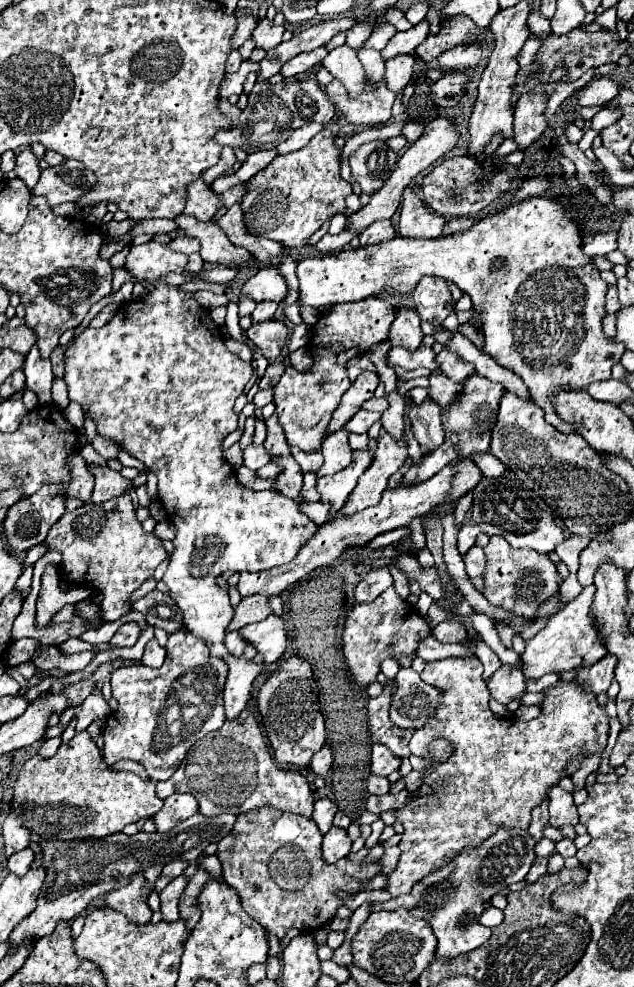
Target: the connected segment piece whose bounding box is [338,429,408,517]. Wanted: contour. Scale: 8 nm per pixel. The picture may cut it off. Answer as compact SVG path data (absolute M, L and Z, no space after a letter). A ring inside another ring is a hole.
M382 429L378 437L376 457L370 469L362 473L358 479L354 491L346 499L346 507L338 511L338 515L354 515L366 507L374 507L380 503L380 497L388 485L388 477L398 471L408 455L408 441L406 437L402 441L396 441L394 437L388 437L388 433Z

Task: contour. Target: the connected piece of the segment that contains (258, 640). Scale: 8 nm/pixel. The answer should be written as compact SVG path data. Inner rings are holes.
M276 615L242 627L240 635L264 655L266 665L278 661L286 651L286 629L282 619Z

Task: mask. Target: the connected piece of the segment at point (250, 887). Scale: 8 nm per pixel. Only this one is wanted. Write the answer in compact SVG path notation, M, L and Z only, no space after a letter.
M262 807L254 809L252 813L242 813L238 815L238 821L220 843L218 843L218 859L222 863L222 873L224 881L238 893L240 903L244 911L256 919L266 931L272 931L278 939L286 935L288 929L296 927L302 933L316 931L324 927L338 911L344 901L336 895L338 891L356 895L364 889L366 883L370 883L378 873L380 873L380 861L350 861L346 857L346 863L332 863L328 865L322 859L322 839L324 835L316 827L312 819L306 819L302 815L294 813L284 813L272 807Z

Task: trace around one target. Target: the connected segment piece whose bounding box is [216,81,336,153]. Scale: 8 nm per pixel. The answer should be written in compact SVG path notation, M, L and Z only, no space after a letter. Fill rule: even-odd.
M256 81L252 93L248 95L247 107L243 110L240 121L232 131L218 131L216 141L232 149L242 147L246 153L260 149L274 149L280 141L288 139L290 133L302 127L308 121L328 123L336 115L334 103L326 97L316 81L294 81L294 83L268 83Z

